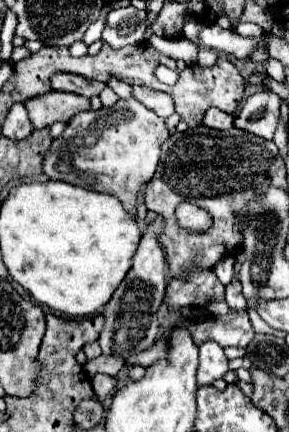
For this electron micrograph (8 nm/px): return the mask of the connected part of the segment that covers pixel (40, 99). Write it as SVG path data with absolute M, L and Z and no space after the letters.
M51 90L49 94L29 98L29 102L25 102L25 108L29 112L33 126L45 128L45 126L51 126L57 120L67 124L73 114L89 108L89 100L85 96Z

